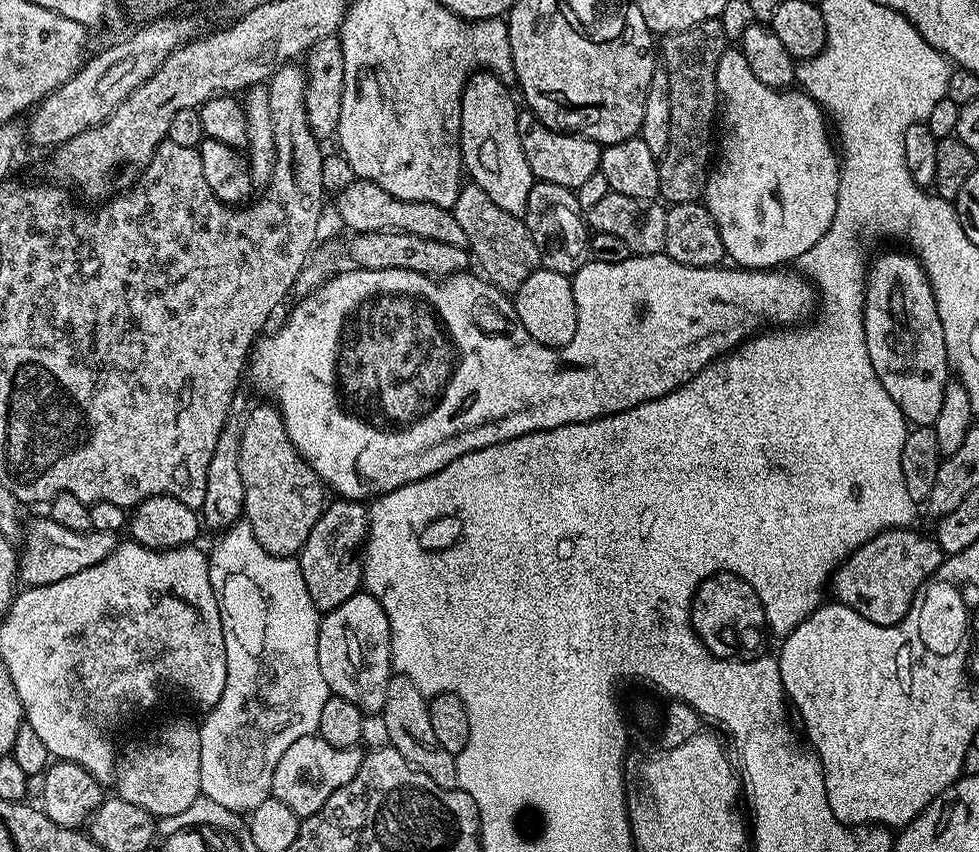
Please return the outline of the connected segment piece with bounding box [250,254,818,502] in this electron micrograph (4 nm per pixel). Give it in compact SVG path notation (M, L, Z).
M630 254L626 258L626 262L602 262L601 264L589 262L584 265L582 269L582 277L584 276L584 292L582 288L582 299L578 304L578 326L574 330L574 338L570 338L570 342L561 348L547 348L546 346L542 346L542 342L534 342L534 338L530 338L530 334L526 334L526 330L516 318L515 303L513 303L505 293L501 292L495 284L489 282L487 279L481 278L479 275L476 275L476 277L472 276L473 274L457 274L436 279L431 276L418 274L414 270L398 270L397 268L370 270L369 268L357 268L352 266L349 267L349 269L349 272L340 272L337 276L336 273L329 275L328 279L325 280L320 287L313 290L313 292L308 293L307 296L303 297L303 299L299 301L300 305L298 305L297 308L289 314L288 321L286 321L285 324L273 334L273 336L265 335L263 338L257 339L250 353L250 376L252 372L253 382L256 383L262 391L269 392L269 394L273 396L269 397L274 401L276 407L280 409L280 413L284 419L284 429L288 432L290 442L294 442L298 454L306 463L309 464L309 466L311 466L311 468L314 469L316 475L320 477L321 481L323 481L331 491L333 488L333 490L336 491L335 495L337 497L345 500L359 500L361 502L367 501L369 498L384 496L390 490L398 490L398 486L406 486L410 482L418 482L422 478L426 478L430 474L434 474L438 470L450 466L450 462L454 462L454 458L458 458L462 454L470 454L479 448L501 444L502 442L513 440L519 436L525 436L531 432L541 432L541 430L550 430L551 428L557 428L558 426L581 424L587 420L597 420L603 416L613 416L619 412L630 410L634 406L638 406L647 400L662 398L666 394L670 394L675 390L675 388L679 388L681 384L685 384L687 380L691 380L693 376L697 376L697 374L701 372L706 365L712 363L713 360L719 360L721 356L731 352L733 348L740 347L745 340L757 335L761 330L767 329L769 326L803 325L805 321L813 315L814 309L818 304L818 293L815 287L813 287L813 285L796 270L793 270L793 272L784 272L788 270L749 270L739 266L695 268L694 266L682 266L678 262L674 262L674 258L670 258L663 254L658 256L637 256L635 254Z

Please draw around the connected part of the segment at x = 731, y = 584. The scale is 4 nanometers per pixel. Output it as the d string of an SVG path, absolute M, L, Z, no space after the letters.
M718 572L699 584L693 594L690 619L693 631L715 656L744 658L759 653L764 644L766 625L762 602L751 586L733 572Z

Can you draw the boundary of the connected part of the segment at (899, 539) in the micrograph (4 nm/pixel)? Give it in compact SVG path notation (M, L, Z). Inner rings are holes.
M911 527L888 528L856 548L834 573L835 599L878 626L902 622L913 595L923 589L946 559L931 535L919 536L912 531Z

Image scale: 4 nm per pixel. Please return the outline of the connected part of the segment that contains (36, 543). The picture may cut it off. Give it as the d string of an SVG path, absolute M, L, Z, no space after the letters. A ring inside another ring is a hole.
M51 518L43 519L34 521L29 528L27 525L22 536L24 552L22 548L18 556L18 576L25 585L62 582L62 578L70 578L70 574L78 574L78 570L86 570L102 562L116 549L117 534L75 532L66 530L66 526L58 526L58 522L54 522Z

